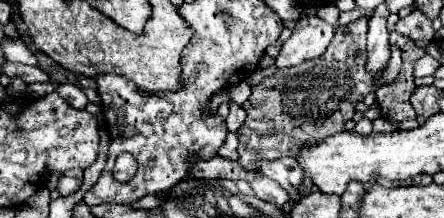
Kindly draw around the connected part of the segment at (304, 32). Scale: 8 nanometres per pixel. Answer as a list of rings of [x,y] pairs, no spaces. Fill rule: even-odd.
[[[318,16],[302,18],[296,24],[292,36],[282,44],[282,50],[276,58],[276,66],[278,68],[296,66],[304,60],[322,56],[332,36],[334,36],[334,28],[324,20],[320,20]]]

